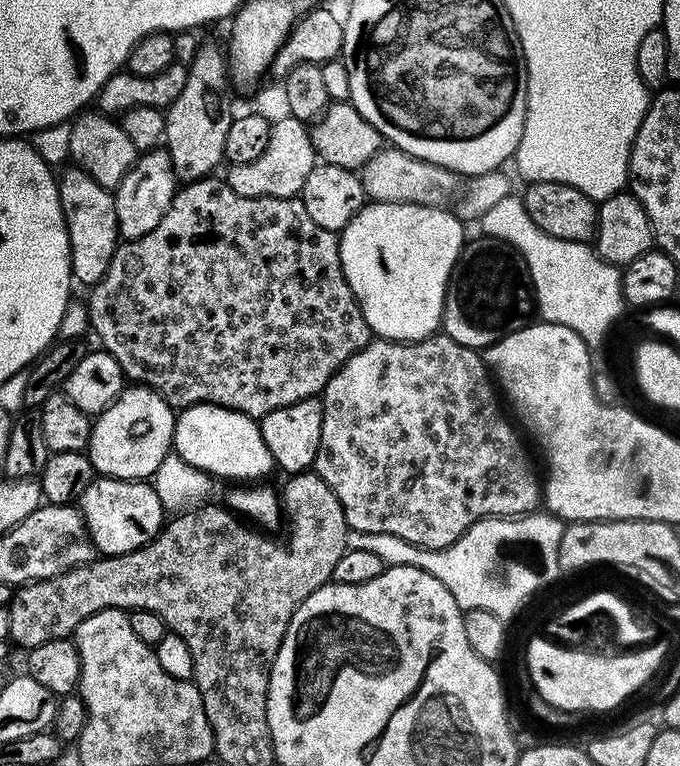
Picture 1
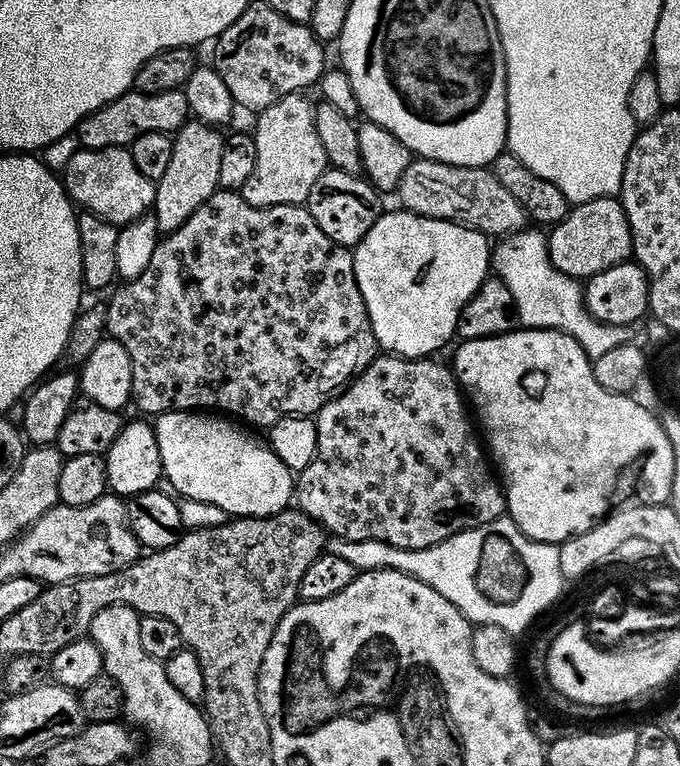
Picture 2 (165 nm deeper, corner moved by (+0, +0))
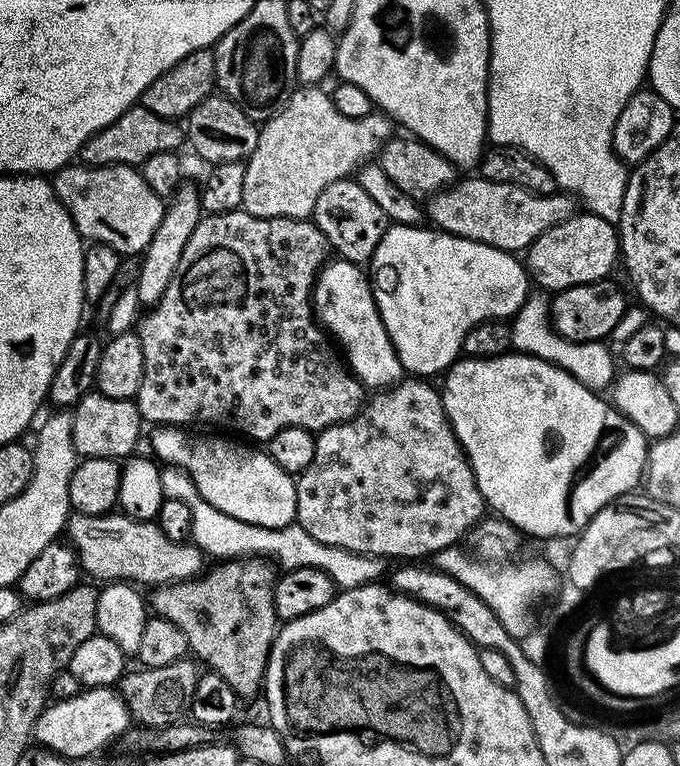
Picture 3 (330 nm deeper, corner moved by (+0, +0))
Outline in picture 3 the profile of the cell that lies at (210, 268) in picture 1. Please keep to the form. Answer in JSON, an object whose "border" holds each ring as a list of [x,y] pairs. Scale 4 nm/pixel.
{"border":[[[243,210],[213,216],[201,215],[198,226],[194,226],[194,234],[190,234],[190,242],[186,242],[186,250],[182,250],[182,262],[178,262],[178,270],[174,270],[174,278],[170,278],[170,286],[166,286],[166,294],[162,294],[158,303],[151,305],[139,317],[134,328],[138,342],[142,342],[144,363],[142,382],[134,397],[141,421],[148,423],[149,420],[149,425],[152,426],[221,424],[224,428],[233,428],[234,431],[249,436],[249,438],[244,437],[249,441],[267,442],[270,438],[274,438],[274,434],[278,434],[278,430],[306,428],[315,434],[332,424],[340,424],[358,415],[366,400],[366,389],[352,375],[337,345],[318,323],[312,307],[312,288],[329,256],[330,249],[326,234],[322,234],[322,230],[318,230],[318,226],[312,223],[311,219],[258,218]]]}

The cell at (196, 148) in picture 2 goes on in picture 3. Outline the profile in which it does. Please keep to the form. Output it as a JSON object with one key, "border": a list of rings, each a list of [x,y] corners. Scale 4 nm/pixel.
{"border":[[[191,182],[181,184],[179,190],[167,201],[162,222],[158,222],[158,230],[154,230],[150,246],[146,246],[139,257],[140,268],[136,272],[134,287],[141,305],[157,304],[162,294],[166,294],[166,286],[170,286],[170,278],[174,278],[178,262],[182,262],[182,250],[186,250],[186,242],[190,242],[190,234],[194,234],[194,226],[198,226],[201,215],[200,188]]]}

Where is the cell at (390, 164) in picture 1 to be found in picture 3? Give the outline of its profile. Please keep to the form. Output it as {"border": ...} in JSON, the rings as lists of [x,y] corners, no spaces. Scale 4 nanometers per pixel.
{"border":[[[479,174],[473,176],[473,180],[457,179],[427,201],[427,219],[439,231],[520,254],[546,230],[566,222],[574,214],[573,197],[563,191],[557,190],[551,196],[535,196],[522,186],[490,182]]]}

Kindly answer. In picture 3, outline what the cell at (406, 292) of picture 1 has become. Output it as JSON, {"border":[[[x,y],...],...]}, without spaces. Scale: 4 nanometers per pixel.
{"border":[[[392,224],[382,234],[382,242],[378,242],[378,246],[374,250],[370,261],[370,283],[372,285],[372,297],[376,303],[376,309],[380,311],[382,322],[388,331],[388,337],[392,339],[392,345],[396,348],[396,353],[400,359],[400,367],[405,373],[411,374],[416,378],[432,378],[432,375],[443,373],[452,367],[461,355],[460,347],[466,338],[466,334],[474,326],[478,326],[483,320],[502,320],[507,321],[515,316],[516,311],[521,308],[524,301],[530,295],[530,277],[526,271],[525,265],[520,264],[515,255],[511,252],[503,252],[489,244],[482,242],[474,242],[466,238],[458,238],[451,236],[448,232],[441,232],[432,226],[402,226],[401,224]]]}

